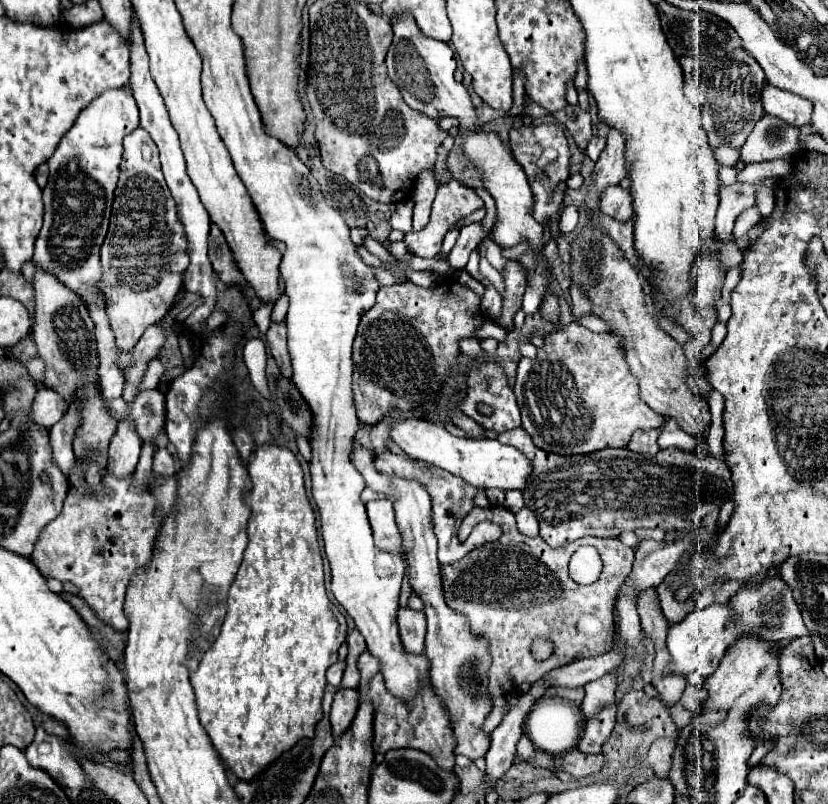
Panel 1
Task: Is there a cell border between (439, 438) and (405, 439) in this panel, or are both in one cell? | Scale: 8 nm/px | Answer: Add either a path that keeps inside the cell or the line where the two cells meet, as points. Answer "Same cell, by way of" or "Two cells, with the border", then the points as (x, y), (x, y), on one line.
Same cell, by way of (422, 441)

